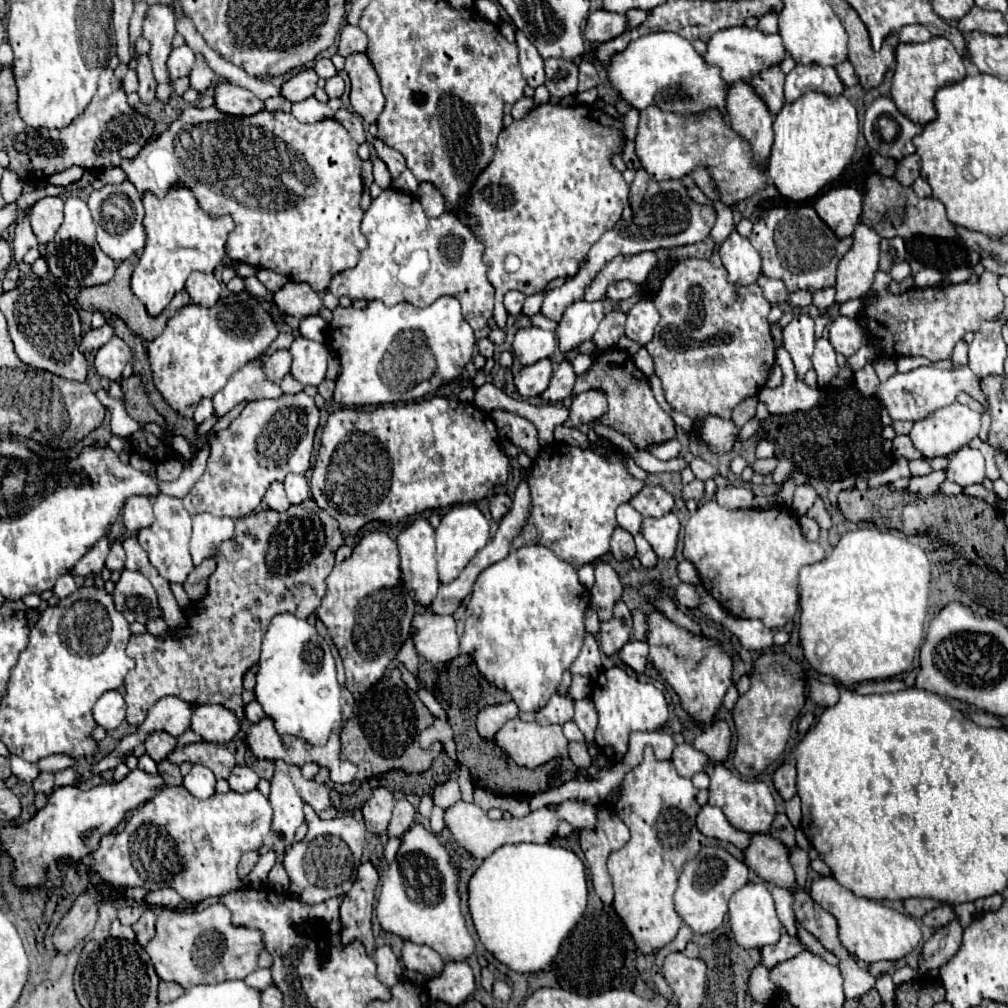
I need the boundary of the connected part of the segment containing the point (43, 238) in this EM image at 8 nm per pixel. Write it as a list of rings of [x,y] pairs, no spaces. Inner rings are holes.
[[[45,197],[37,201],[31,209],[31,229],[39,243],[47,245],[55,239],[55,231],[59,231],[63,223],[63,201],[59,197]]]

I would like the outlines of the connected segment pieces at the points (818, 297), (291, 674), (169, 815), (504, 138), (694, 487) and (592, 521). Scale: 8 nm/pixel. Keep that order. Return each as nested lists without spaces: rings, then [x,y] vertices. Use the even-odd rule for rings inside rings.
[[[827,287],[823,291],[815,291],[813,293],[813,305],[817,305],[821,311],[831,307],[835,303],[835,289],[833,287]]]
[[[291,613],[275,615],[263,639],[255,699],[261,703],[265,715],[275,721],[277,731],[301,737],[313,745],[325,745],[329,733],[341,725],[339,697],[341,687],[329,643],[307,619]]]
[[[163,787],[159,795],[149,799],[145,805],[129,813],[127,825],[121,833],[103,835],[99,847],[89,855],[95,873],[109,885],[115,887],[145,887],[149,891],[173,887],[185,903],[199,903],[207,897],[219,897],[227,891],[239,889],[237,863],[245,851],[255,851],[263,845],[271,833],[271,803],[257,789],[249,793],[223,793],[211,795],[209,799],[195,799],[185,787]]]
[[[617,97],[615,109],[619,117],[611,117],[589,105],[537,105],[523,119],[513,121],[501,131],[493,161],[479,173],[471,191],[461,195],[453,207],[445,203],[445,195],[433,183],[419,185],[417,199],[421,201],[427,217],[455,213],[485,245],[483,263],[487,265],[487,277],[495,287],[493,319],[499,328],[504,329],[507,322],[508,313],[503,305],[503,295],[507,291],[515,289],[525,295],[533,295],[557,277],[575,275],[575,271],[579,271],[579,263],[587,259],[591,245],[597,243],[599,237],[621,219],[623,207],[629,201],[629,185],[613,167],[611,157],[623,153],[623,117],[629,113],[631,105],[623,97]]]
[[[693,479],[691,483],[683,485],[683,491],[681,491],[681,497],[687,501],[687,499],[695,499],[699,501],[703,497],[703,481],[699,479]]]
[[[599,437],[585,449],[561,441],[541,447],[527,485],[533,507],[523,535],[519,535],[521,541],[525,545],[543,545],[579,569],[609,553],[609,539],[617,527],[615,509],[629,503],[645,487],[645,481],[635,479],[627,471],[623,451],[609,439]],[[601,447],[605,447],[607,453],[601,453]],[[527,529],[531,529],[531,535]]]

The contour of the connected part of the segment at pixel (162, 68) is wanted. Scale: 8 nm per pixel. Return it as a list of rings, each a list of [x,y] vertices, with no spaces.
[[[151,5],[143,21],[143,37],[151,43],[149,57],[153,61],[153,73],[157,79],[157,99],[167,101],[171,95],[171,79],[167,73],[167,57],[175,35],[175,17],[169,5]]]

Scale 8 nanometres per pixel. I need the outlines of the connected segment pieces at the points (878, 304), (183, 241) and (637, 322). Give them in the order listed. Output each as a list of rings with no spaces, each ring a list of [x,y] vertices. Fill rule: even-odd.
[[[877,271],[873,289],[879,293],[879,301],[865,303],[859,323],[867,329],[869,335],[877,337],[887,357],[909,357],[921,355],[931,361],[947,359],[963,333],[979,331],[981,323],[999,315],[1005,307],[1005,295],[999,291],[999,275],[983,271],[975,283],[959,283],[951,287],[929,287],[929,289],[907,289],[905,293],[893,295],[885,287],[891,283],[891,277],[883,271]]]
[[[183,185],[171,187],[163,199],[155,197],[151,191],[145,191],[143,207],[147,241],[131,277],[131,291],[147,307],[149,315],[159,315],[169,305],[173,295],[183,289],[191,271],[211,273],[225,259],[225,241],[235,223],[229,215],[211,219],[199,207],[193,191]]]
[[[639,299],[631,311],[627,313],[627,323],[625,323],[625,337],[647,345],[653,337],[653,331],[659,323],[659,311],[655,309],[653,301],[649,299]]]

